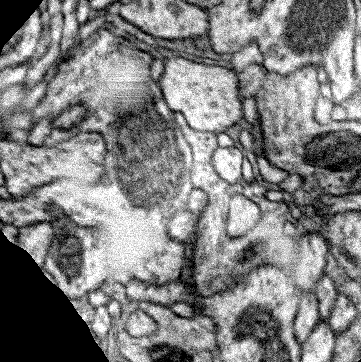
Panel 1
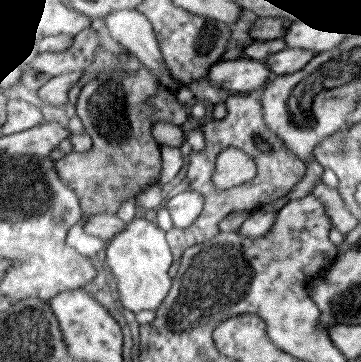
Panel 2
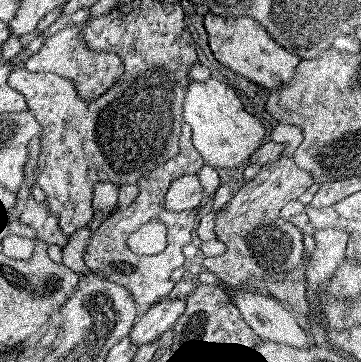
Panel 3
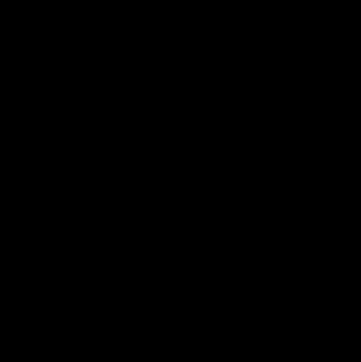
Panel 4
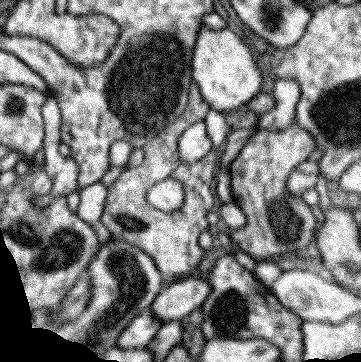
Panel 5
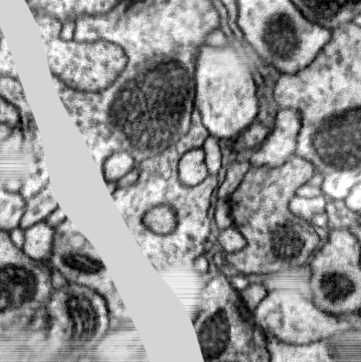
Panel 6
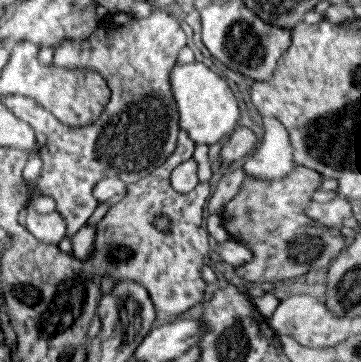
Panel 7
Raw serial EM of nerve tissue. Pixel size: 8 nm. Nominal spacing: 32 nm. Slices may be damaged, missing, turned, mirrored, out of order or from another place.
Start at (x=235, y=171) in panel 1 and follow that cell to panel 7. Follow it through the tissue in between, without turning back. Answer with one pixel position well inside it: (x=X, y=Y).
(x=184, y=179)

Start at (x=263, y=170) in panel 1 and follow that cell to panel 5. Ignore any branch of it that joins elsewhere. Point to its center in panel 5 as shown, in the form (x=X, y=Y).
(x=225, y=192)

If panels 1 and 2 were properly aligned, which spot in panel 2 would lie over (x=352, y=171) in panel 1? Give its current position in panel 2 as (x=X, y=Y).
(x=122, y=79)

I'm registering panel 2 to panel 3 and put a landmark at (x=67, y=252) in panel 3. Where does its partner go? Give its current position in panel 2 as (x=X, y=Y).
(x=318, y=181)

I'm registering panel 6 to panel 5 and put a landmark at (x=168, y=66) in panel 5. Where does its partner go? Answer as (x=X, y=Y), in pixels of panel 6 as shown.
(x=173, y=88)

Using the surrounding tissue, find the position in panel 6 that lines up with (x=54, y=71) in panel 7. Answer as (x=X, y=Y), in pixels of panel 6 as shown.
(x=72, y=47)

